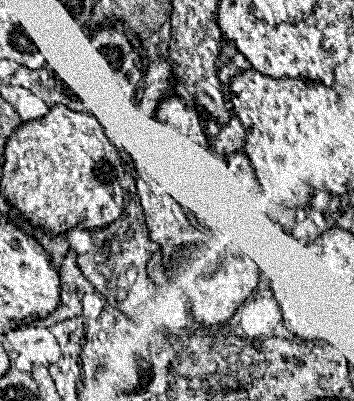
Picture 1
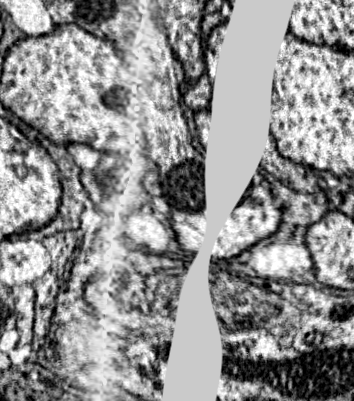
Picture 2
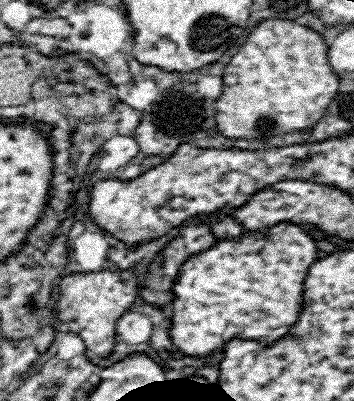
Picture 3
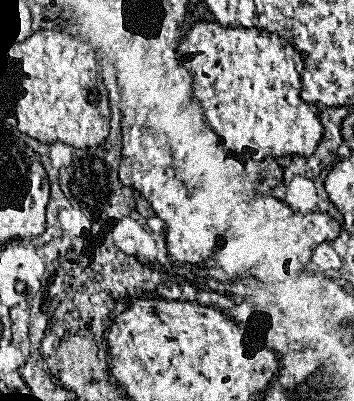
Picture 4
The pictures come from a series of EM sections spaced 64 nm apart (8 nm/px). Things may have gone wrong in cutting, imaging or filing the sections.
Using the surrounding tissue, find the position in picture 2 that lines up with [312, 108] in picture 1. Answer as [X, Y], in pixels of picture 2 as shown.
[343, 77]

